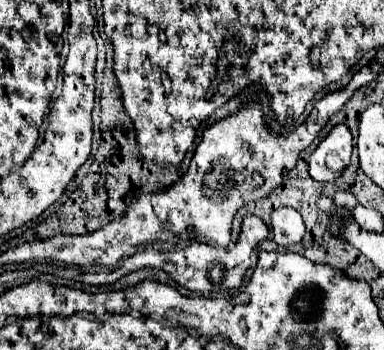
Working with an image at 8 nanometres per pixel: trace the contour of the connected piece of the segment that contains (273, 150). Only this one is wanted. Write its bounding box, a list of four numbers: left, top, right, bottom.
[19,73,359,265]

